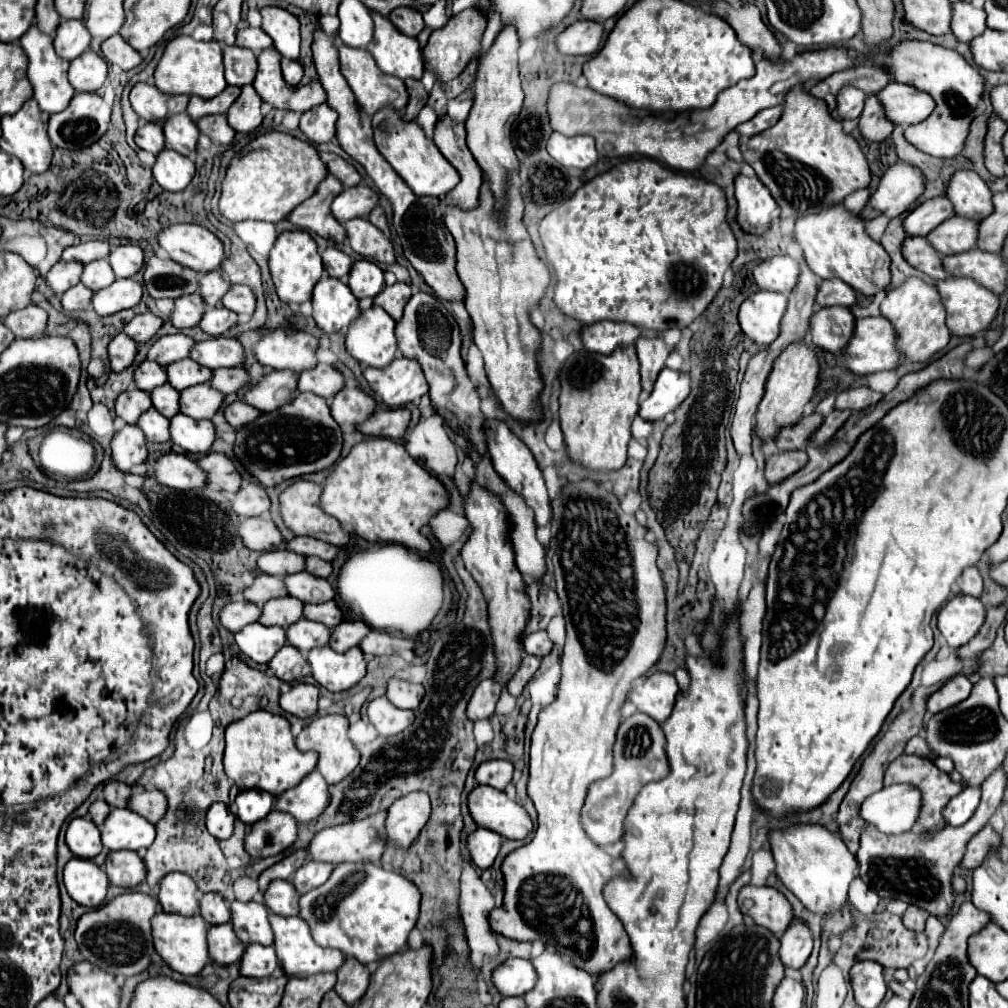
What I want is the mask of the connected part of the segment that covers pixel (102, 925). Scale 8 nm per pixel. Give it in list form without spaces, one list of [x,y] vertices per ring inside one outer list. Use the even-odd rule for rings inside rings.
[[[131,891],[117,895],[113,901],[91,913],[85,913],[75,929],[75,941],[83,959],[117,977],[133,977],[145,971],[155,953],[151,937],[151,917],[155,915],[155,907],[157,899]]]

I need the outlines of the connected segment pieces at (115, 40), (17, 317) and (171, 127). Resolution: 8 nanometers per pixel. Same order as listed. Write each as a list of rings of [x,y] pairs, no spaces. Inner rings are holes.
[[[113,35],[107,41],[103,41],[101,51],[109,65],[119,65],[125,71],[137,67],[143,61],[139,51],[135,51],[121,35]]]
[[[29,305],[21,311],[9,313],[3,323],[15,333],[15,337],[41,337],[47,327],[47,311],[37,305]]]
[[[185,111],[181,115],[171,115],[165,121],[163,133],[165,133],[165,147],[179,151],[181,155],[189,155],[197,147],[199,129]]]

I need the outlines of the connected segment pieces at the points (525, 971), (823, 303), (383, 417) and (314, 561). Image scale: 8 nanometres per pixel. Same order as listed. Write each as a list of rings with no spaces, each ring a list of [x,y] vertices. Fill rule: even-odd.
[[[507,959],[505,963],[493,969],[491,981],[503,997],[515,997],[515,995],[525,995],[525,991],[533,989],[537,975],[533,971],[531,961]]]
[[[825,279],[817,289],[815,303],[819,307],[851,307],[855,303],[855,291],[839,279]]]
[[[405,407],[397,409],[377,409],[365,423],[357,429],[365,435],[373,437],[389,437],[389,439],[403,439],[407,425],[411,421],[411,411]]]
[[[309,557],[307,559],[307,571],[313,573],[313,575],[319,575],[319,577],[329,577],[333,573],[333,565],[329,561],[323,561],[323,559],[317,559],[317,557]]]

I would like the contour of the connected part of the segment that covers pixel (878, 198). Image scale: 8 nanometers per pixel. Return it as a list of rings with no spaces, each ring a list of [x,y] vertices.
[[[895,163],[885,171],[877,191],[871,195],[859,217],[873,219],[877,215],[887,215],[889,219],[893,219],[905,213],[923,193],[923,189],[925,179],[917,167],[907,163]]]

